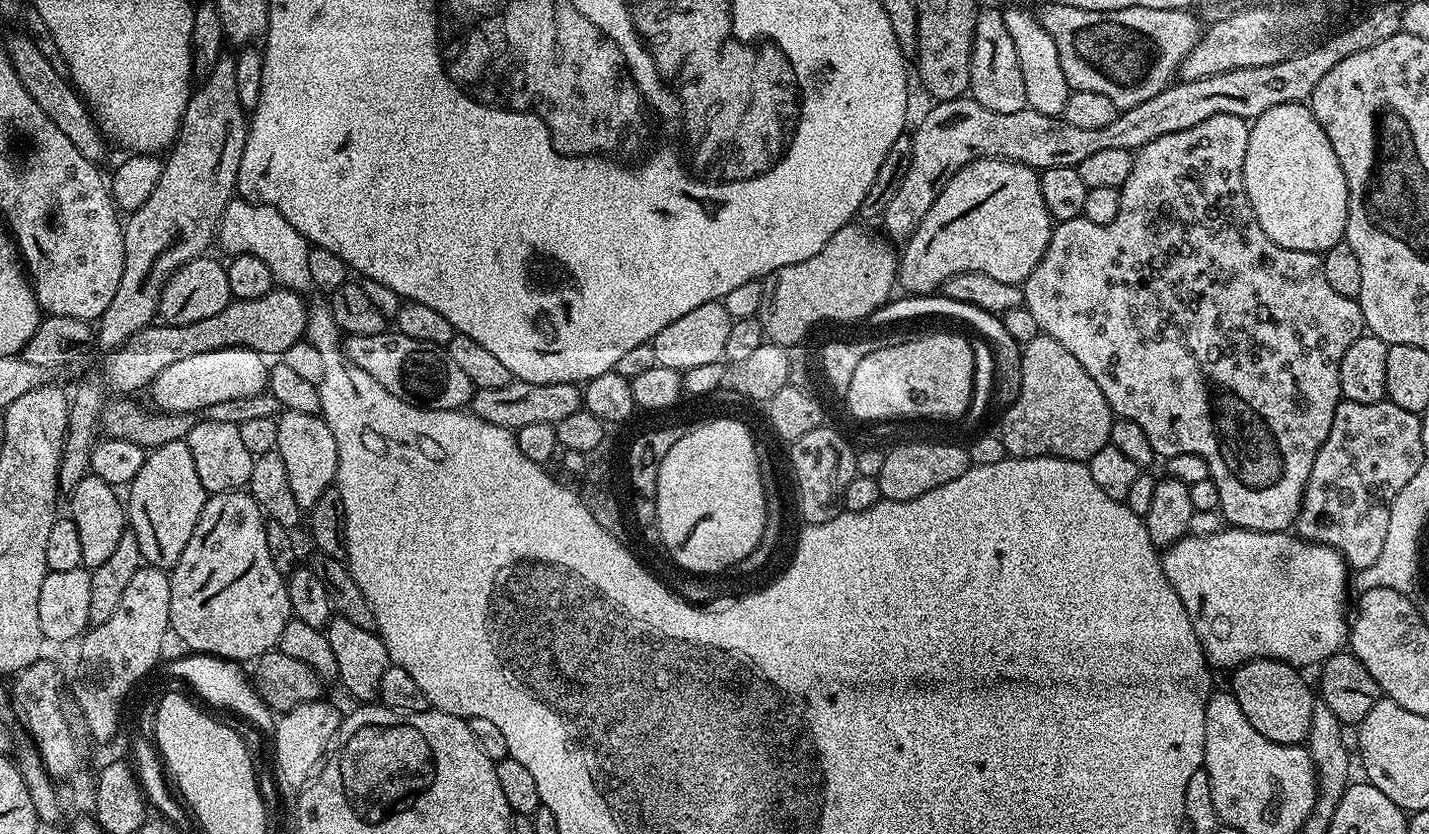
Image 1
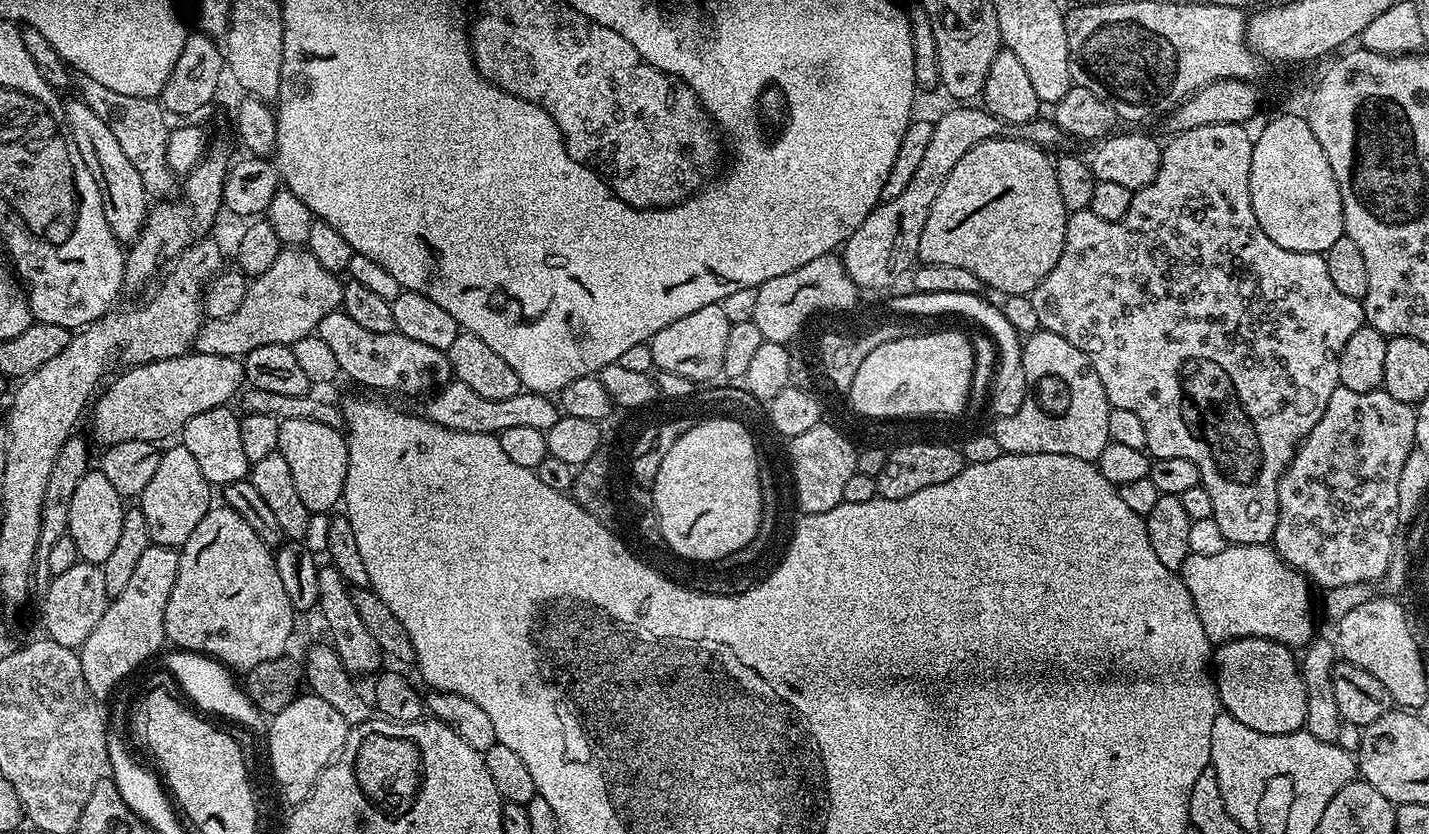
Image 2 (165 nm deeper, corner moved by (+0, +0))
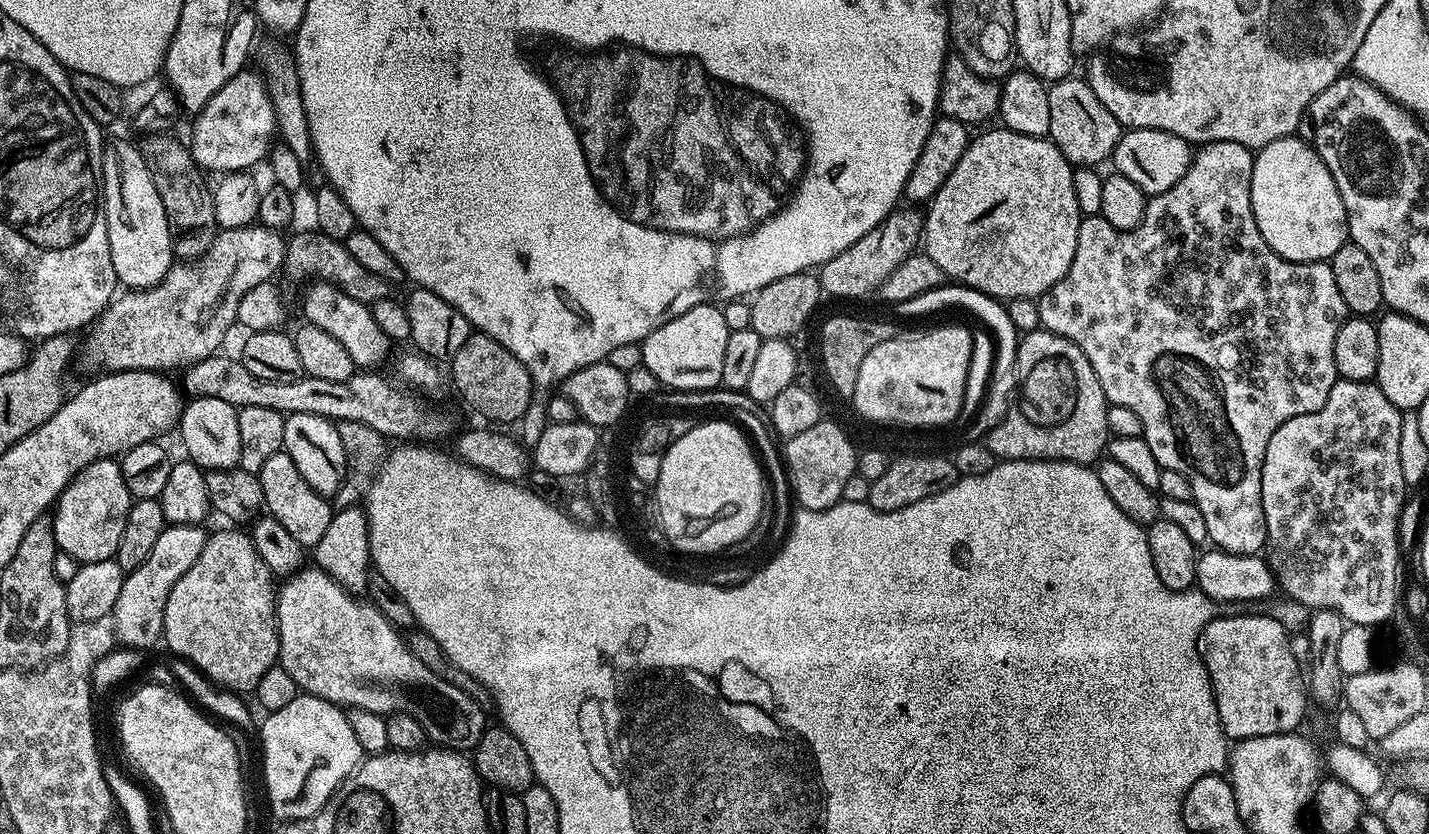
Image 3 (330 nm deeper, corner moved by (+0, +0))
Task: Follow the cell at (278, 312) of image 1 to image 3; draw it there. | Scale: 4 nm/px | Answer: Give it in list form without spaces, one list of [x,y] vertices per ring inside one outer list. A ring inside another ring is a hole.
[[[319,230],[300,232],[293,240],[287,241],[283,271],[297,276],[300,280],[308,280],[307,282],[319,278],[321,281],[335,284],[350,298],[369,306],[375,300],[383,300],[386,296],[386,292],[384,292],[386,285],[382,278],[378,278],[376,274],[370,274],[370,270],[364,269],[355,258],[350,258],[350,250],[346,250],[343,242],[330,238]]]

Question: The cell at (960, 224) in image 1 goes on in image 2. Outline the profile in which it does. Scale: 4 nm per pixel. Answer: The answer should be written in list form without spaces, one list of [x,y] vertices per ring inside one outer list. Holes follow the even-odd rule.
[[[1015,138],[987,140],[971,148],[962,158],[962,162],[958,162],[958,166],[954,166],[954,170],[950,170],[950,174],[944,179],[943,186],[938,190],[938,198],[934,198],[934,202],[930,206],[930,214],[926,218],[926,226],[922,230],[918,256],[924,264],[962,266],[962,270],[970,270],[970,274],[978,277],[981,285],[988,287],[989,284],[994,291],[1000,292],[999,294],[1004,296],[1027,296],[1040,285],[1042,278],[1046,278],[1046,274],[1050,274],[1054,262],[1058,262],[1066,238],[1069,215],[1070,213],[1062,202],[1062,194],[1058,191],[1056,165],[1053,157],[1045,149]]]

